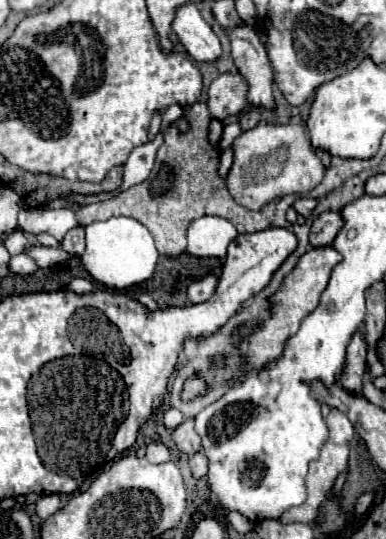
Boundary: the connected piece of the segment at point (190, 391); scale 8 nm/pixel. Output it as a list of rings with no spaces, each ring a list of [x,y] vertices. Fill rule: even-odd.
[[[199,377],[189,379],[189,381],[185,383],[185,389],[183,389],[183,399],[191,399],[191,397],[195,397],[195,395],[199,395],[199,393],[205,393],[205,383],[203,383]]]

